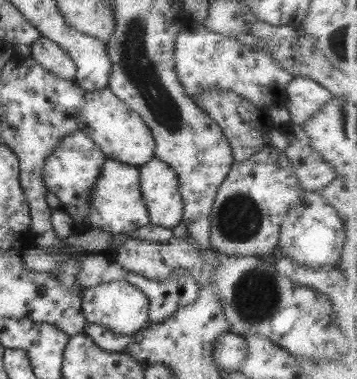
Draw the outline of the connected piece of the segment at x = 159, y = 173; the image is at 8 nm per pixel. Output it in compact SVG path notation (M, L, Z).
M154 157L139 167L139 173L142 198L149 210L150 223L167 229L182 223L184 203L175 170Z

